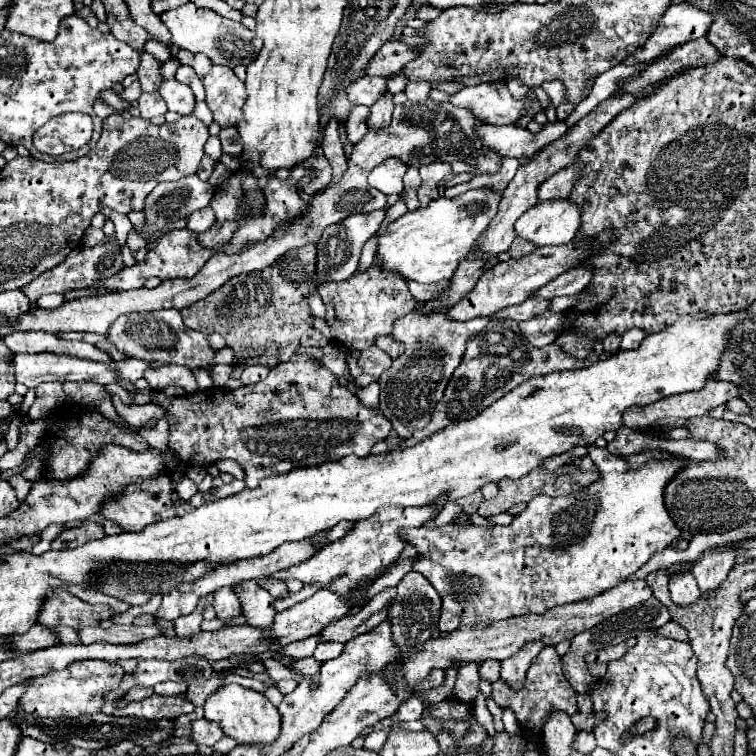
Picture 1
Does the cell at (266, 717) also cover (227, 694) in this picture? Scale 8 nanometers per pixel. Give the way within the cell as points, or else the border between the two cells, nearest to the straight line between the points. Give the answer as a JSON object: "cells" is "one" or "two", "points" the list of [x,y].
{"cells":"one","points":[[246,707]]}

